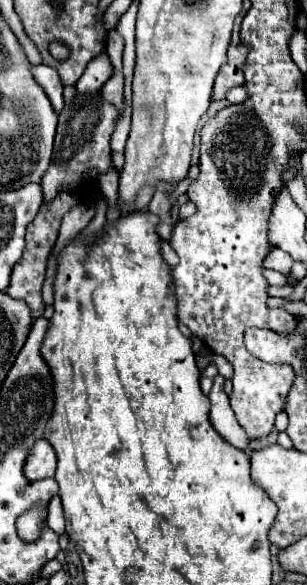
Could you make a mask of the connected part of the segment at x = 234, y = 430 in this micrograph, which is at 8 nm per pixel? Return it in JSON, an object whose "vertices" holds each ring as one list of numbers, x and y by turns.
{"vertices":[[215,376,215,384,213,384,213,390,209,394,211,424,229,444,233,444,239,450,247,450,249,448,249,438,245,436,243,428,239,426,239,422,237,422,237,418,235,418,231,406,229,406,229,398,223,392,223,380,225,380,223,376]]}

